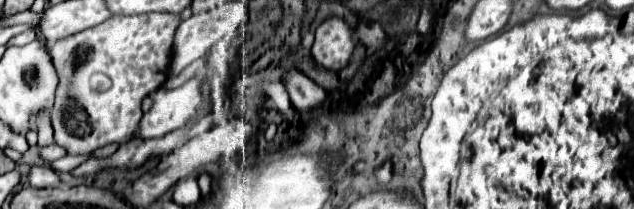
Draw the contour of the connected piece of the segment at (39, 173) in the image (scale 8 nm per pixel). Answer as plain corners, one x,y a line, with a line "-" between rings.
33,165
29,169
27,179
29,179
29,185
31,187
39,187
39,189
51,187
51,185
55,185
59,181
59,177
55,175
53,169
49,169
49,167
37,167
37,165

